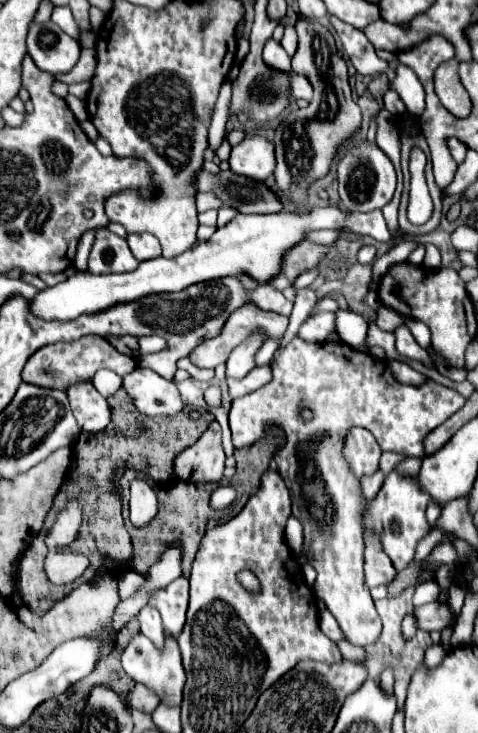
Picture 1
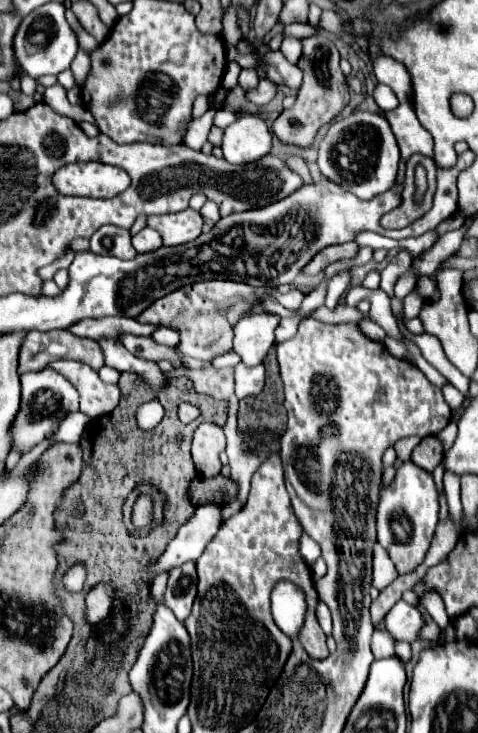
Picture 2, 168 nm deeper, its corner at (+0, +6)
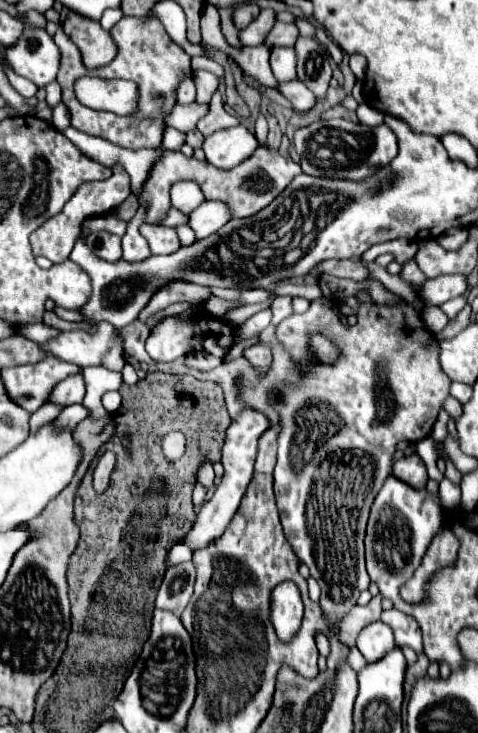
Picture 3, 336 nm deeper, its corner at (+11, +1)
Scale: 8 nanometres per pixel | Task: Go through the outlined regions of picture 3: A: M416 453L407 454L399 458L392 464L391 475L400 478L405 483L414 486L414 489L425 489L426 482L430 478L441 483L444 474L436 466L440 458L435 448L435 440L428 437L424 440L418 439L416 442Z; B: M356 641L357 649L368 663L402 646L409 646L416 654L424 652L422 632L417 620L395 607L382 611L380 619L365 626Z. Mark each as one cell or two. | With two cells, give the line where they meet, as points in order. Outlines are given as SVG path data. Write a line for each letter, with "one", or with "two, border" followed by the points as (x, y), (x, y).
A: two, border (415, 453), (425, 462), (429, 478)
B: two, border (379, 619), (391, 627), (397, 646)

